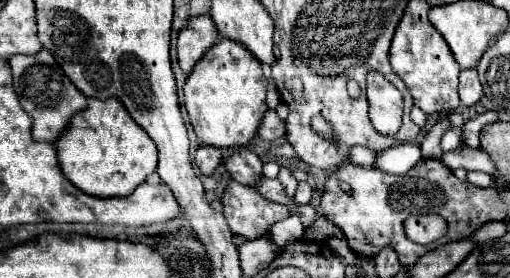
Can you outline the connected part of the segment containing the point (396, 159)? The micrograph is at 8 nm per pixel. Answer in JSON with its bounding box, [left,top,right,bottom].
[375,144,421,174]

